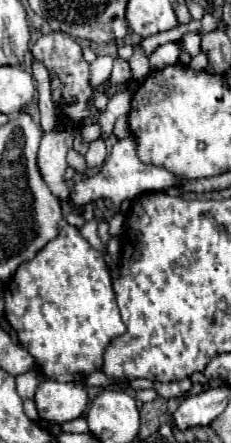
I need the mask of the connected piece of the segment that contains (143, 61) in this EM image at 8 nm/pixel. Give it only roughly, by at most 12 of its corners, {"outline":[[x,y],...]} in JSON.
{"outline":[[140,45],[129,60],[133,79],[142,82],[151,71]]}

